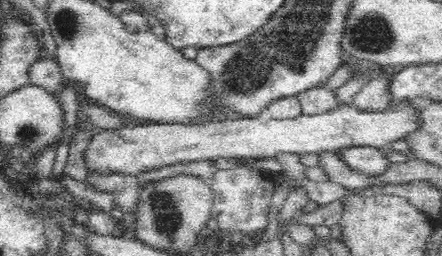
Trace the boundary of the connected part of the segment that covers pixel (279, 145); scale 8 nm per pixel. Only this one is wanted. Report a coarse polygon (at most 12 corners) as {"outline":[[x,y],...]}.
{"outline":[[415,104],[291,119],[95,130],[86,176],[173,163],[375,147],[420,126]]}

